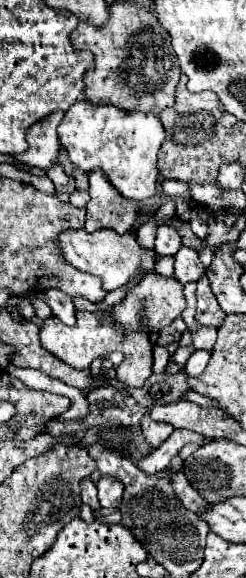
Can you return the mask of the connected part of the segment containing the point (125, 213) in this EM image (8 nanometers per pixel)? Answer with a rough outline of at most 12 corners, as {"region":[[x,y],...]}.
{"region":[[104,171],[90,175],[86,231],[136,229],[142,203],[124,199]]}

